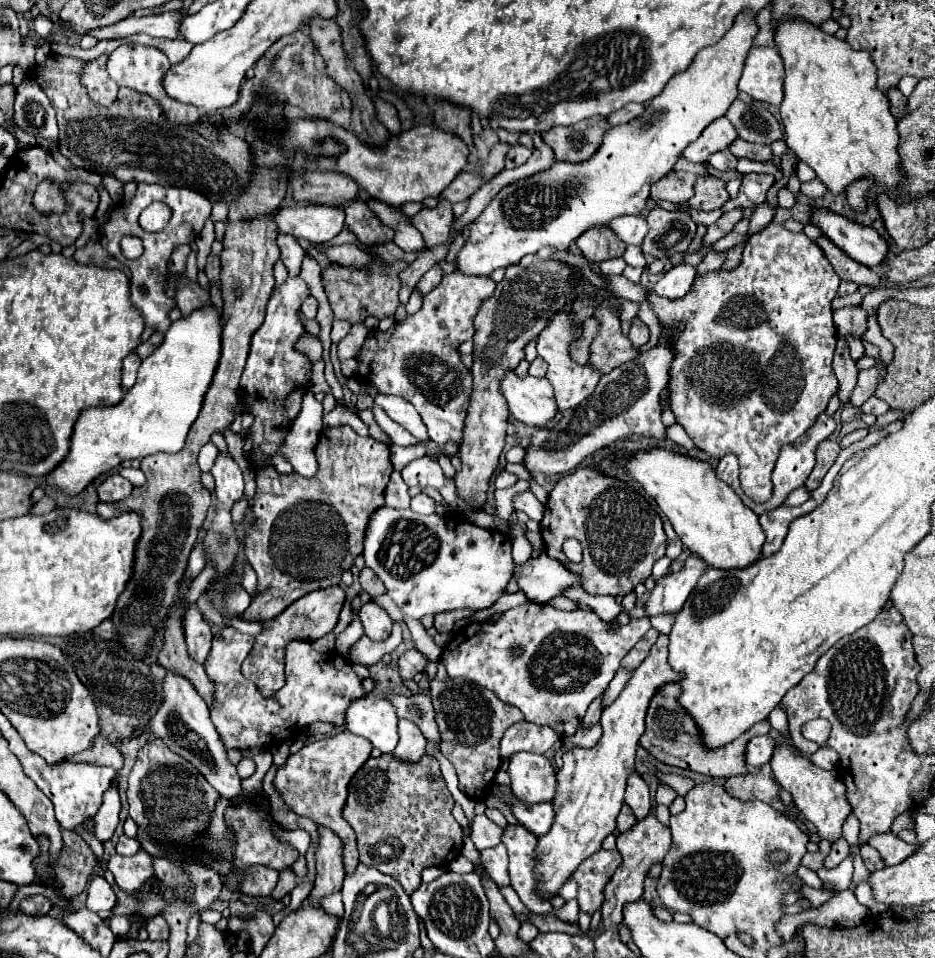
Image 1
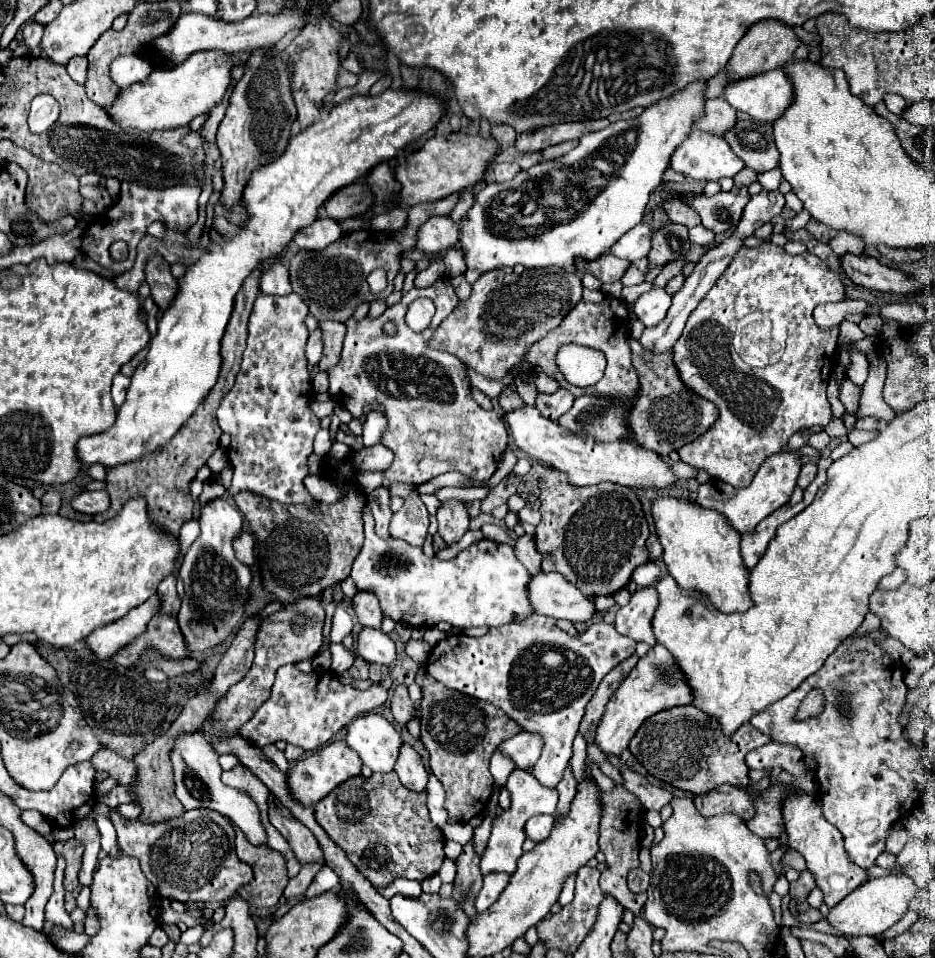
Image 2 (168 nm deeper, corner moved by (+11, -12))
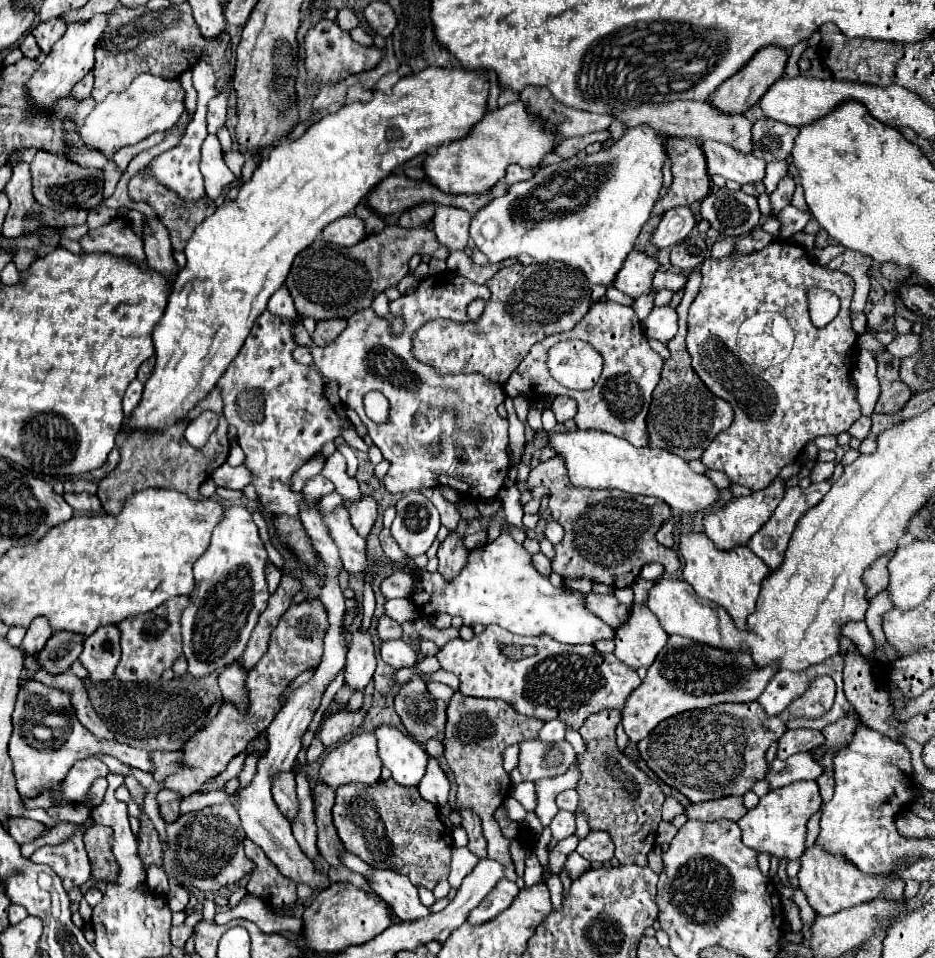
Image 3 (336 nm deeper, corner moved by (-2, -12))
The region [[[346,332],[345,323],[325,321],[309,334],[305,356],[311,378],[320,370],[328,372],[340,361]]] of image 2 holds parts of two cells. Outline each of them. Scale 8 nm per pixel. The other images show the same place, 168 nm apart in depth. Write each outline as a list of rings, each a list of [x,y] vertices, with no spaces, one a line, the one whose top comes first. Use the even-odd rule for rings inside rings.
[[[325,321],[320,323],[320,327],[322,329],[324,349],[319,362],[319,369],[328,372],[340,361],[347,328],[345,323],[336,321]]]
[[[317,327],[313,330],[307,340],[307,345],[305,347],[305,356],[308,363],[308,370],[310,372],[310,377],[313,378],[319,369],[319,362],[322,357],[322,352],[324,349],[324,342],[322,341],[322,329]]]

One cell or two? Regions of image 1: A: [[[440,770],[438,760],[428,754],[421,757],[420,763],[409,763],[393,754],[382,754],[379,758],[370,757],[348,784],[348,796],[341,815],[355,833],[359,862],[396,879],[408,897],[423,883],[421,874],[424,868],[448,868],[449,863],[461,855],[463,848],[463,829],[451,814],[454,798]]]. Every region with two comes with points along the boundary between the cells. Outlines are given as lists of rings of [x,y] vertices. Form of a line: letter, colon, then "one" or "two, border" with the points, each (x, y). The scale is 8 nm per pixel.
A: one

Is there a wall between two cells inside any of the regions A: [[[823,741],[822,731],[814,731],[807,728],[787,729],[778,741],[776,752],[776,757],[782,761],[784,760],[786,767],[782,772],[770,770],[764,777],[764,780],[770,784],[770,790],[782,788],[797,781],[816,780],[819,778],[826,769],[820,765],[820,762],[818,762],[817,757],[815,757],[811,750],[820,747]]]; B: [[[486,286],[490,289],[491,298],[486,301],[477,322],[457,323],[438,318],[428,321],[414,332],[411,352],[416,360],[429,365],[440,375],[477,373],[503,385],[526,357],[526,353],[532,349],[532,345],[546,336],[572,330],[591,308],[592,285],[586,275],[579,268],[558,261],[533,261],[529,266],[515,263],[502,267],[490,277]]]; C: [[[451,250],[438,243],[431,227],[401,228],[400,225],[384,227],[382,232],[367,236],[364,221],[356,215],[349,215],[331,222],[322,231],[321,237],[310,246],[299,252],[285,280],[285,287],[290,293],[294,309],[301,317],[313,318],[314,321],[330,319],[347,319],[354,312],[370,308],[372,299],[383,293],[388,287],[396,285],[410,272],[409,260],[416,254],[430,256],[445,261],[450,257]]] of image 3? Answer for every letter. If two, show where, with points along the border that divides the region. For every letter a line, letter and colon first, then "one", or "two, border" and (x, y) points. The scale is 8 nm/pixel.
A: two, border (810, 751), (793, 753), (784, 760)
B: one
C: two, border (366, 234), (360, 241), (348, 246), (326, 242), (320, 238)

